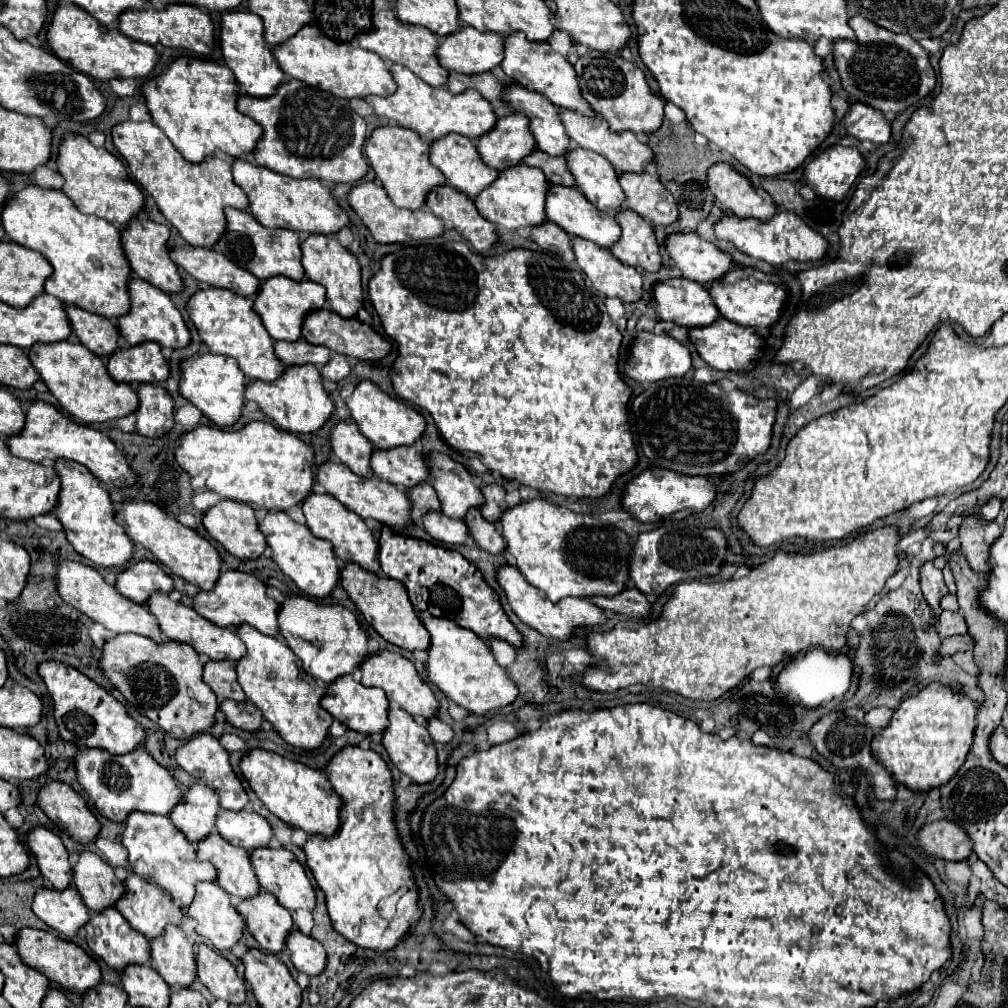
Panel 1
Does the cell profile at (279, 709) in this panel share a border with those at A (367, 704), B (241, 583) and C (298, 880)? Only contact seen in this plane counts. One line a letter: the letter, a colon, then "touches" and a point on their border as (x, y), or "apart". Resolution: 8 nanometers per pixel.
A: touches (323, 706)
B: touches (257, 629)
C: apart

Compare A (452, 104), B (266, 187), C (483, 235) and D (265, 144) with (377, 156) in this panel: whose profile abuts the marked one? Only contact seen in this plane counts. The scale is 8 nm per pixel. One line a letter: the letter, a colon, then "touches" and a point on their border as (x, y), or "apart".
A: touches (410, 129)
B: apart
C: touches (430, 191)
D: touches (364, 152)

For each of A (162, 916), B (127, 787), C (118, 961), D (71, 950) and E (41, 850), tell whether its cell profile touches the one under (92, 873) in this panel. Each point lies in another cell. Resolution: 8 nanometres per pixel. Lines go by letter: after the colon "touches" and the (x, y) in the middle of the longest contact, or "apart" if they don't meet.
A: touches (122, 895)
B: apart
C: touches (104, 909)
D: apart
E: touches (72, 873)

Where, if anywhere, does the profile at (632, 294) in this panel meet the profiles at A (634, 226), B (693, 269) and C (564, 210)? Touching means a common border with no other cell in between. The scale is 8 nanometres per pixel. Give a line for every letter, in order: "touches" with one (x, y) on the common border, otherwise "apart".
A: touches (624, 262)
B: apart
C: touches (592, 242)

